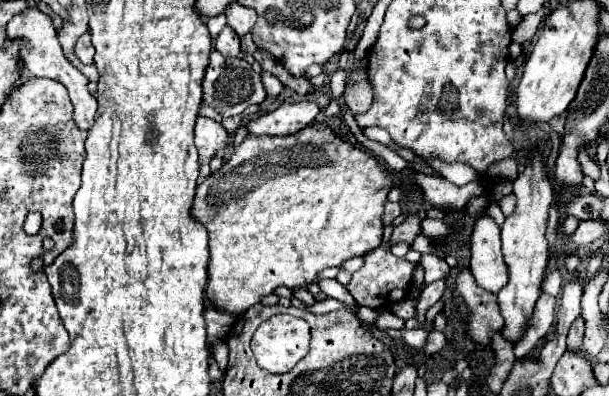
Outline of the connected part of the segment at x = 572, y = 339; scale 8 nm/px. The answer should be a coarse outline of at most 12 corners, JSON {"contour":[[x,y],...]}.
{"contour":[[577,318],[567,336],[567,350],[579,350],[585,320]]}

